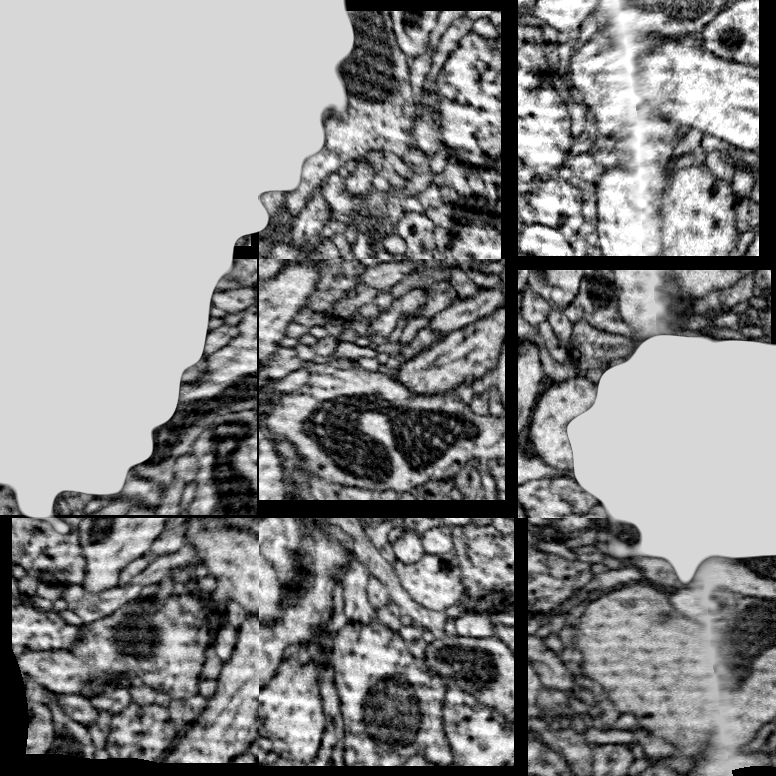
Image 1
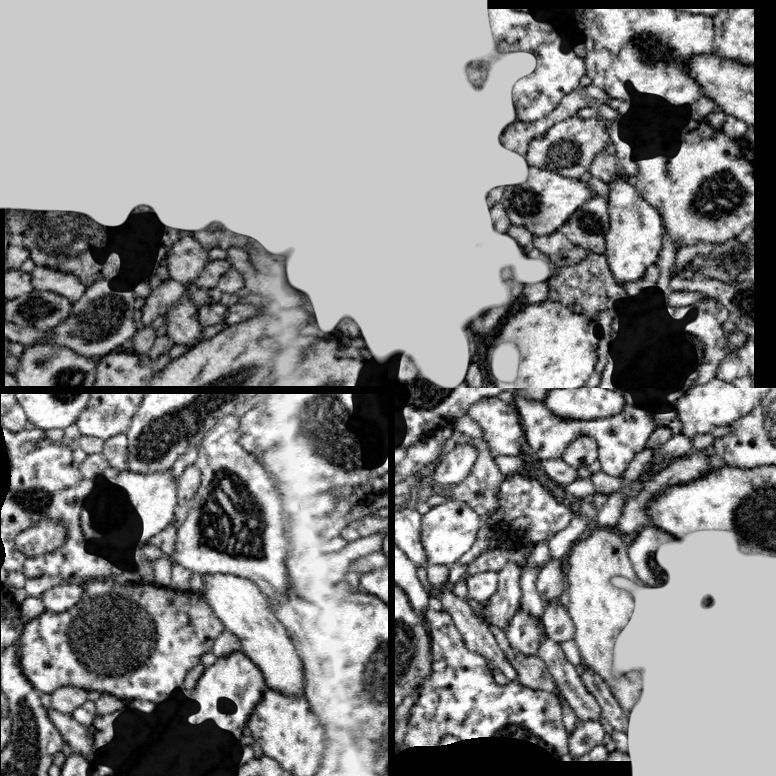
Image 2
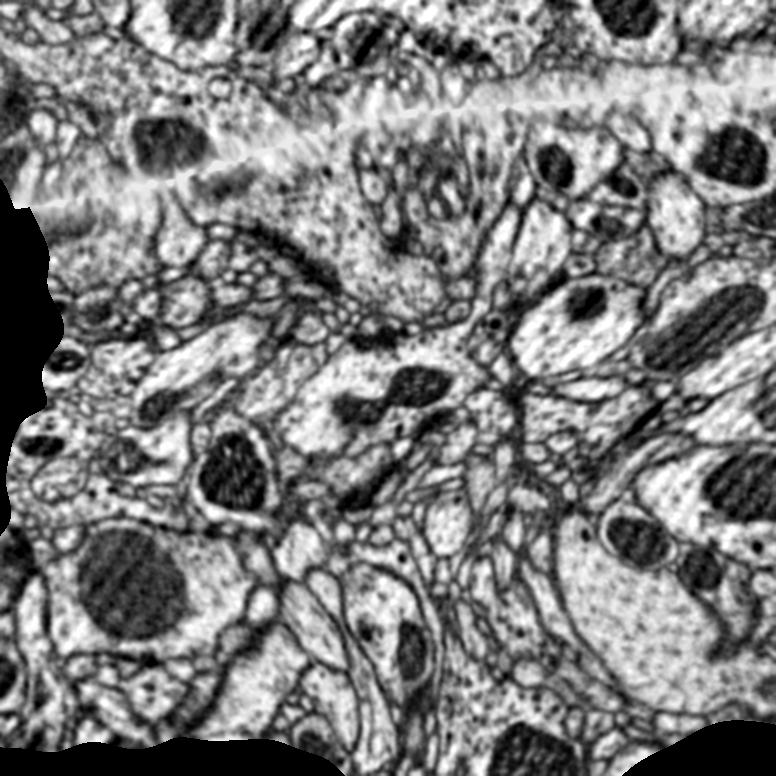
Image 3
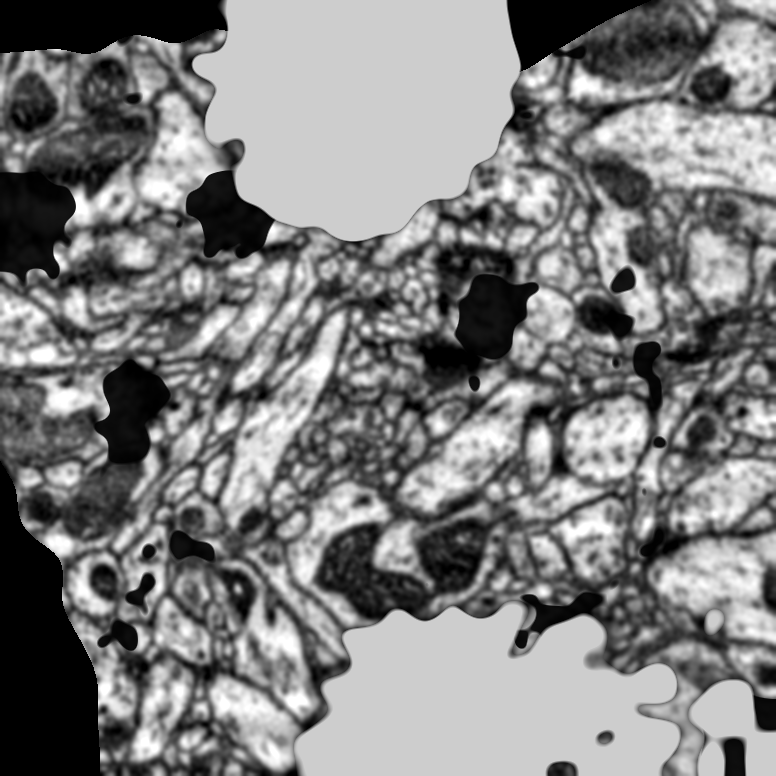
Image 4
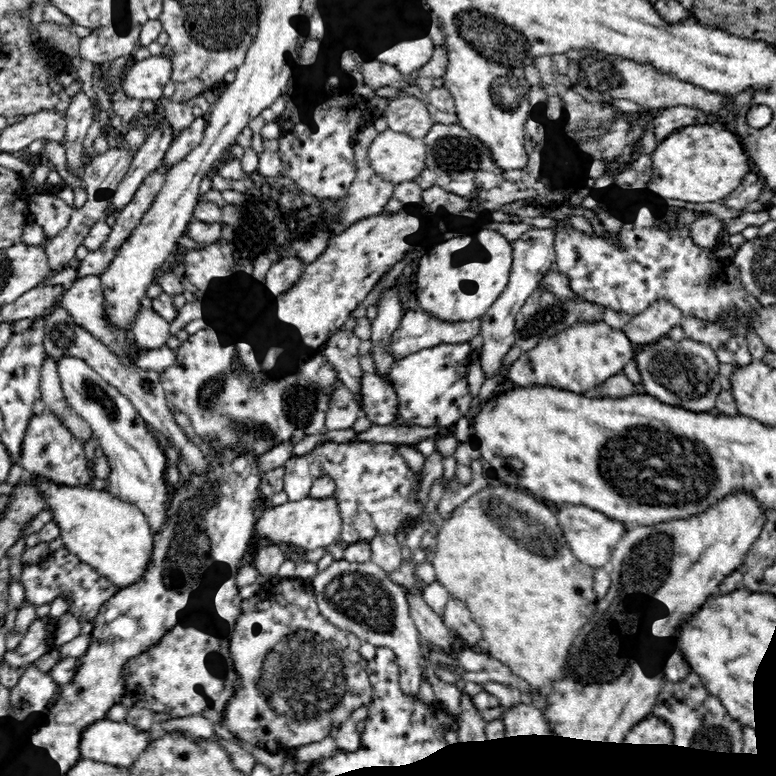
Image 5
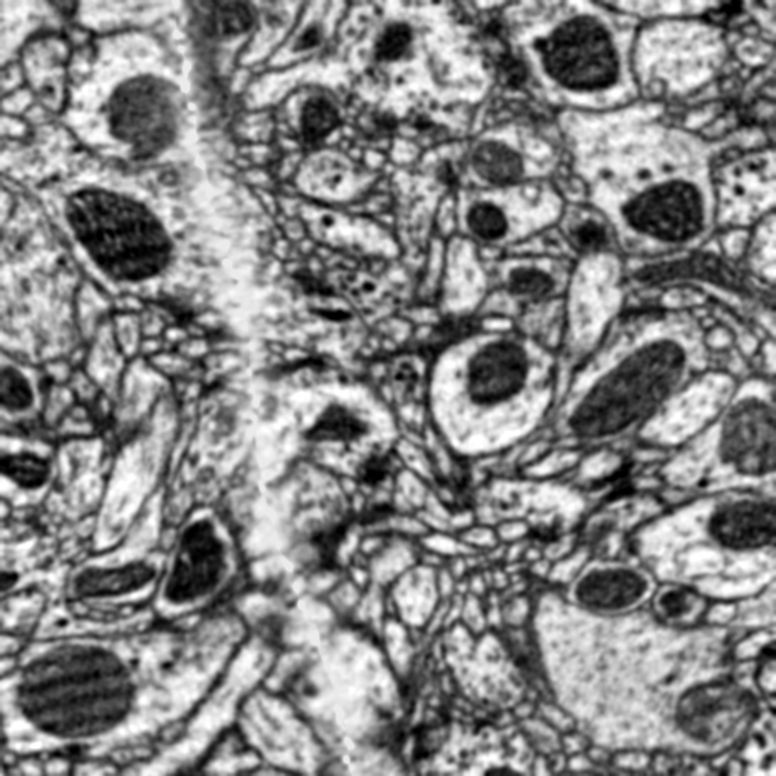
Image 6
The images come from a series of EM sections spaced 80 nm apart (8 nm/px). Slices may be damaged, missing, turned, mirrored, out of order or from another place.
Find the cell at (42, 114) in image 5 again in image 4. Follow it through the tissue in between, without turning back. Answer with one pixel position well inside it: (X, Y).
(108, 341)

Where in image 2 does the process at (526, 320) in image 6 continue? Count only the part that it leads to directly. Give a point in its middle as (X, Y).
(588, 289)

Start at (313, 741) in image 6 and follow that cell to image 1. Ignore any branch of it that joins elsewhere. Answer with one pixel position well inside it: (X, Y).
(247, 569)

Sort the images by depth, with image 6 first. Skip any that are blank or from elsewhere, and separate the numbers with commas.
6, 3, 2, 1, 4, 5

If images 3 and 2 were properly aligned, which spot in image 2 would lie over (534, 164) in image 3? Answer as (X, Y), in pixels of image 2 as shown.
(513, 201)

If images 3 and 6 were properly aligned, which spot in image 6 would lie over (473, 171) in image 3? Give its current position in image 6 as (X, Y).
(396, 229)

